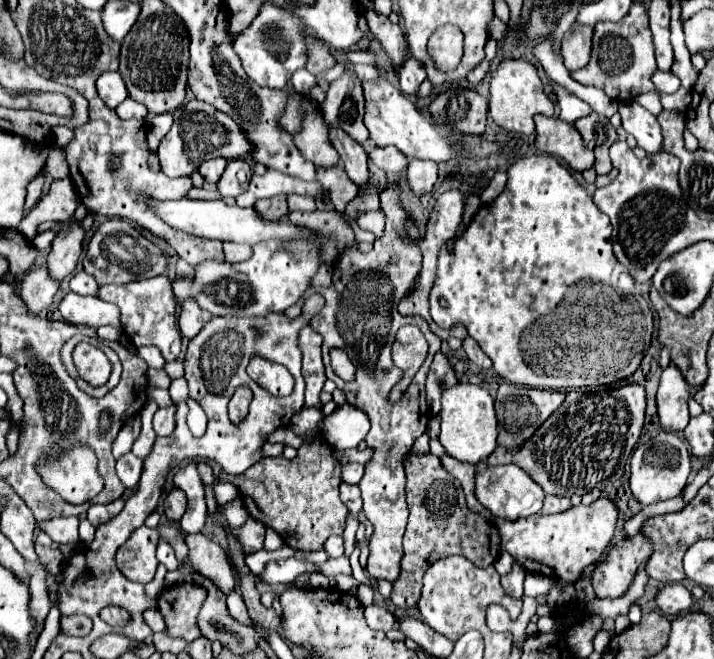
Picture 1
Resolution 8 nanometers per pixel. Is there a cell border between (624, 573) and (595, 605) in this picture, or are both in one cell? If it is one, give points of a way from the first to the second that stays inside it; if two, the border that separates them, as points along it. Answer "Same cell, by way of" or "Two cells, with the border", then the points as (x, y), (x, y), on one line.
Two cells, with the border (596, 598), (620, 598), (629, 589), (631, 582), (634, 580), (634, 577), (636, 576), (636, 573), (639, 571), (639, 568), (641, 566), (645, 566)

